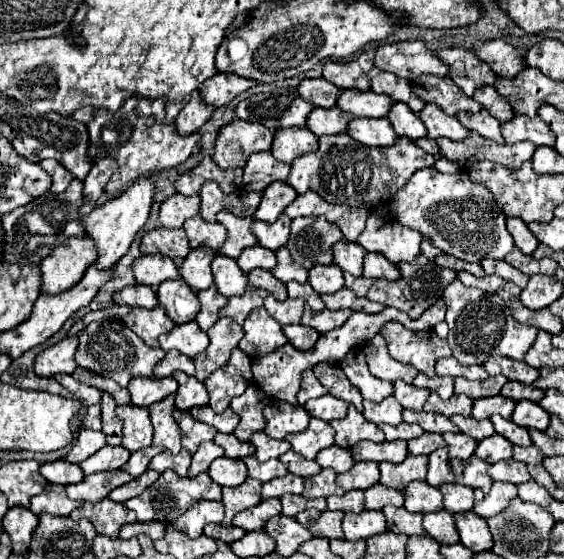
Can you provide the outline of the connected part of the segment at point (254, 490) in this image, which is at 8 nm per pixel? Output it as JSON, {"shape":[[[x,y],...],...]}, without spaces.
{"shape":[[[248,477],[240,487],[232,487],[232,489],[226,487],[222,491],[222,503],[226,507],[226,517],[222,523],[228,527],[232,525],[232,519],[236,513],[254,507],[260,501],[260,489],[262,489],[262,483],[252,477]]]}

